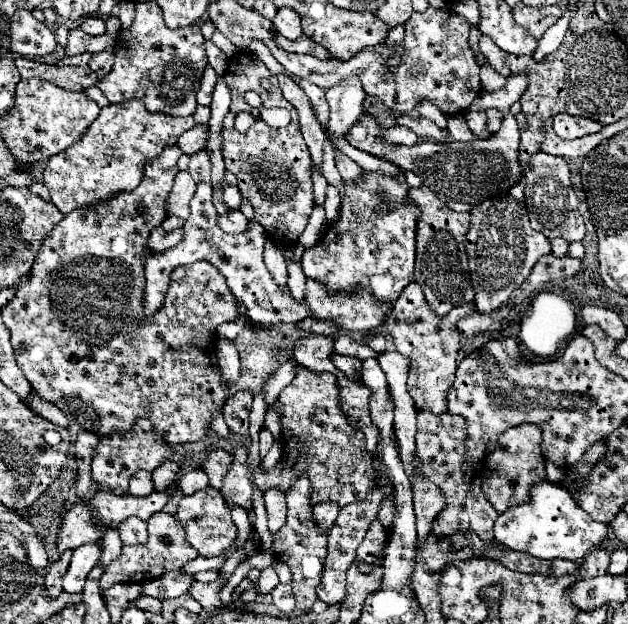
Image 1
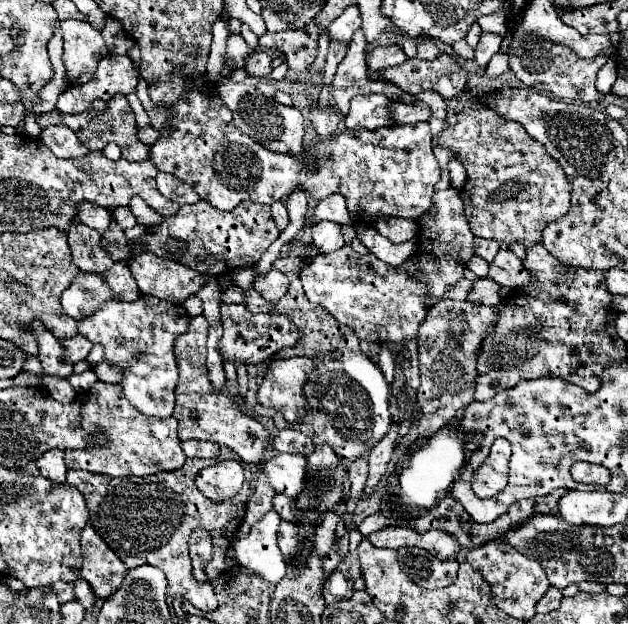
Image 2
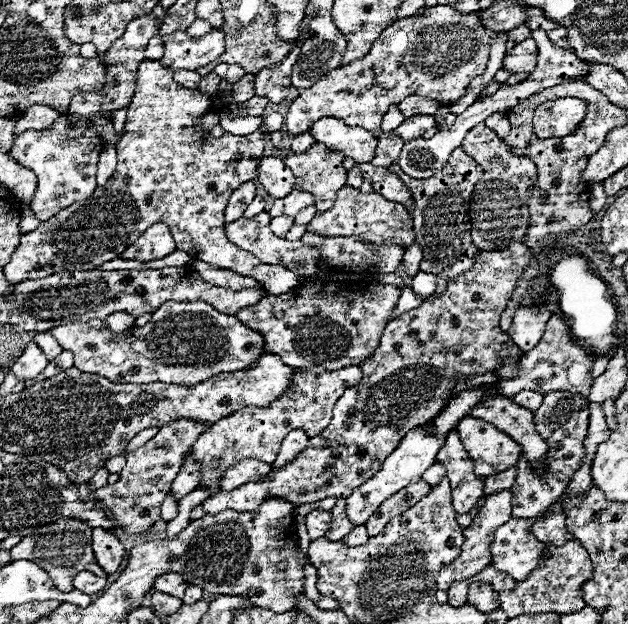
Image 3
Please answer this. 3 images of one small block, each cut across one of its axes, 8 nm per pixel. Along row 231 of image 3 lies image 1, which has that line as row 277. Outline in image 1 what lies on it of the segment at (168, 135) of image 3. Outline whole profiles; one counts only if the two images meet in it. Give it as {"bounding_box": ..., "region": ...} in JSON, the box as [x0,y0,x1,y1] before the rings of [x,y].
{"bounding_box":[2,146,238,444],"region":[[[178,146],[166,148],[158,158],[146,162],[144,178],[136,190],[132,190],[130,194],[118,194],[118,198],[114,198],[114,202],[106,202],[106,206],[98,206],[98,210],[74,210],[74,214],[64,216],[62,222],[58,222],[58,226],[54,226],[50,238],[46,238],[46,242],[42,244],[42,252],[38,254],[38,258],[34,260],[34,266],[32,266],[32,280],[22,284],[18,288],[16,296],[2,308],[2,318],[12,334],[12,346],[14,346],[14,354],[18,358],[18,366],[24,370],[34,392],[42,400],[48,400],[54,404],[66,404],[68,400],[78,398],[84,406],[88,406],[96,412],[96,416],[98,416],[98,430],[96,432],[100,436],[106,436],[112,432],[124,434],[126,430],[130,430],[134,426],[134,422],[138,418],[148,418],[154,426],[154,432],[158,436],[162,436],[166,444],[200,442],[208,436],[210,422],[212,422],[214,414],[222,412],[222,406],[224,406],[226,398],[230,396],[230,388],[224,384],[220,368],[218,368],[214,346],[216,346],[216,328],[224,322],[234,320],[238,312],[236,312],[236,298],[230,294],[226,278],[222,278],[222,274],[218,274],[218,270],[214,270],[214,266],[206,261],[198,261],[189,266],[178,266],[170,276],[170,286],[168,286],[168,294],[164,298],[164,306],[160,310],[156,310],[150,318],[144,318],[144,288],[146,288],[144,264],[146,264],[146,258],[152,254],[152,250],[146,244],[150,238],[150,230],[156,226],[162,226],[162,222],[168,216],[166,198],[170,196],[174,176],[178,174],[176,162],[180,156],[182,156],[182,150]]]}

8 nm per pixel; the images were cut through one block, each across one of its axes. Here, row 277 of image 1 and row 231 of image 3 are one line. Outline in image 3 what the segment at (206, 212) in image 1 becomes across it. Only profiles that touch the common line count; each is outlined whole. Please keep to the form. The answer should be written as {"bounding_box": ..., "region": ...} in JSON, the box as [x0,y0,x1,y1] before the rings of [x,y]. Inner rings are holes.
{"bounding_box":[122,212,332,276],"region":[[[260,212],[254,218],[240,218],[240,220],[234,220],[234,222],[226,222],[224,232],[226,232],[228,240],[232,244],[236,244],[238,248],[254,254],[256,258],[260,258],[266,264],[286,266],[290,272],[294,272],[298,276],[312,276],[312,274],[318,274],[318,272],[332,272],[330,264],[320,260],[320,254],[318,254],[316,248],[300,244],[300,240],[298,242],[288,242],[284,238],[274,236],[272,230],[270,230],[270,214],[268,212]],[[152,224],[130,248],[122,252],[122,258],[138,260],[138,262],[150,262],[164,258],[176,250],[174,238],[166,224]]]}

